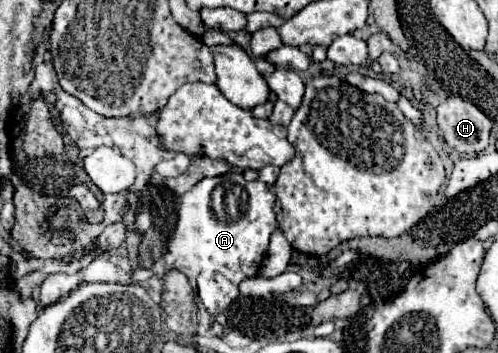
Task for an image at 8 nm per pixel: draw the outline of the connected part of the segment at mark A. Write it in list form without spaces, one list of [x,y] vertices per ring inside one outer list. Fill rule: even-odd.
[[[230,171],[222,177],[202,179],[198,181],[188,193],[182,195],[180,209],[178,209],[178,223],[168,241],[168,253],[164,255],[166,263],[172,265],[176,271],[184,273],[192,287],[198,285],[198,297],[202,299],[206,311],[214,317],[228,309],[232,299],[238,297],[238,283],[246,277],[254,277],[260,271],[260,263],[266,257],[268,241],[272,231],[276,229],[276,215],[274,215],[274,201],[276,195],[270,187],[262,181],[244,181],[242,173]]]

